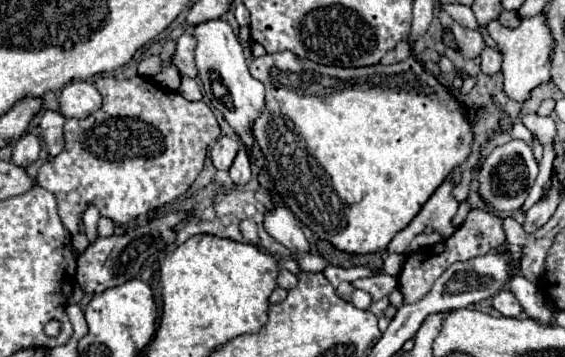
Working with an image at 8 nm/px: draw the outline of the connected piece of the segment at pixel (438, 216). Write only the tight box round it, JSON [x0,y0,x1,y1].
[386,175,458,255]

